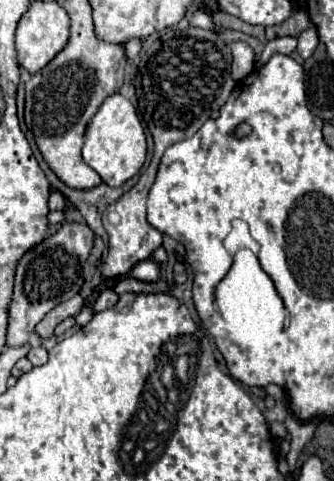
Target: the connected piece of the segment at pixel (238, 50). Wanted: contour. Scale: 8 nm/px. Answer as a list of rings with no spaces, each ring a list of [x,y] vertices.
[[[241,41],[239,43],[231,43],[229,47],[231,47],[231,53],[233,53],[233,67],[231,67],[233,79],[241,81],[253,71],[255,57],[251,55],[251,49],[245,43],[241,43]]]

